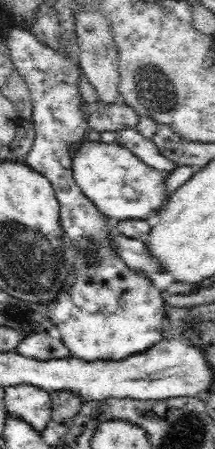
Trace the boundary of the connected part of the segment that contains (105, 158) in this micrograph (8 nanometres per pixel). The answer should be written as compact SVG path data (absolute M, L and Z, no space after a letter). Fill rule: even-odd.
M84 140L74 151L73 178L81 191L95 202L106 218L121 222L127 218L146 219L160 212L170 198L165 174L145 164L123 144Z

